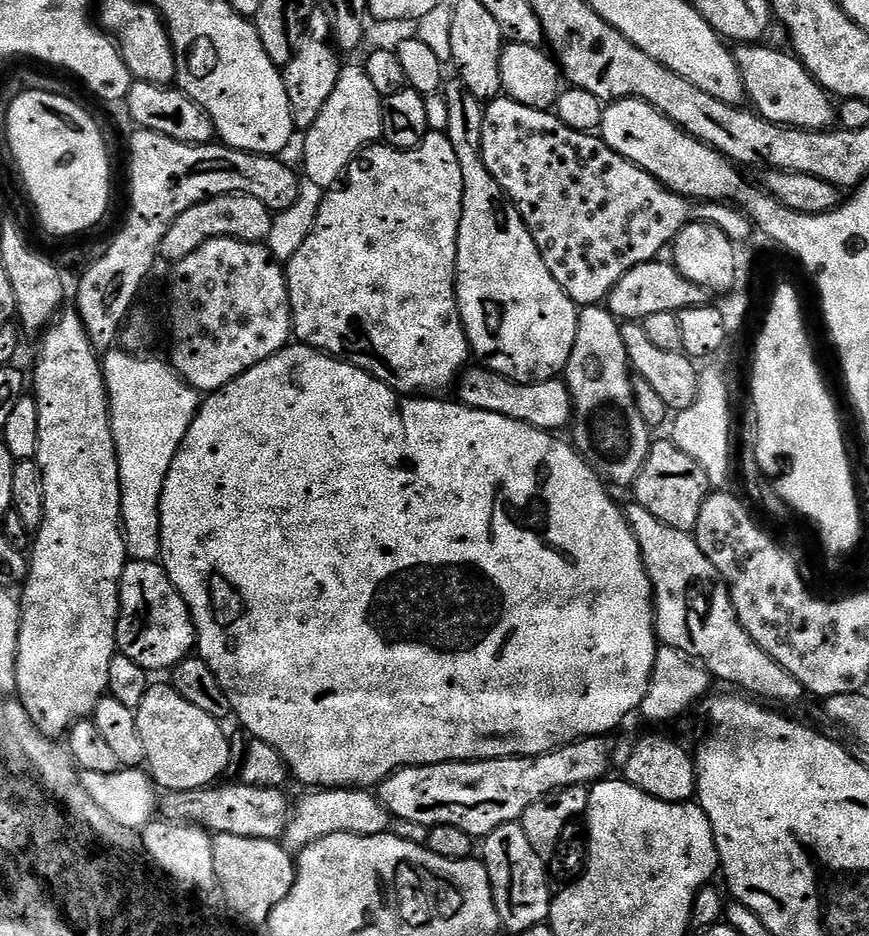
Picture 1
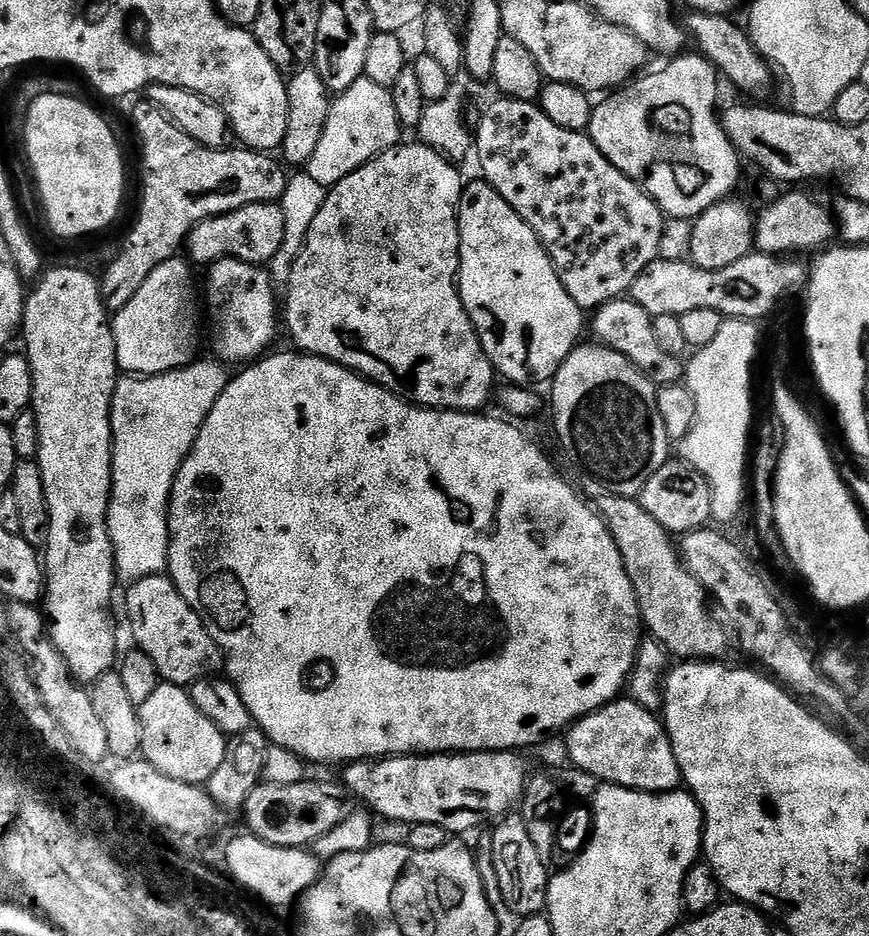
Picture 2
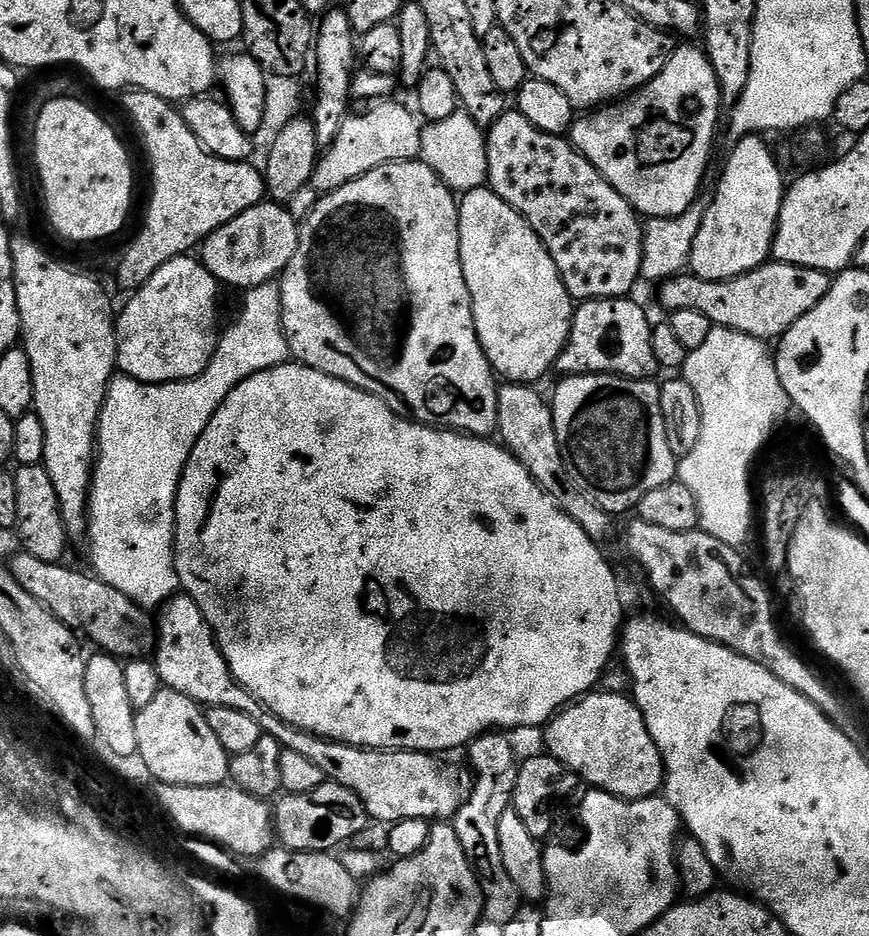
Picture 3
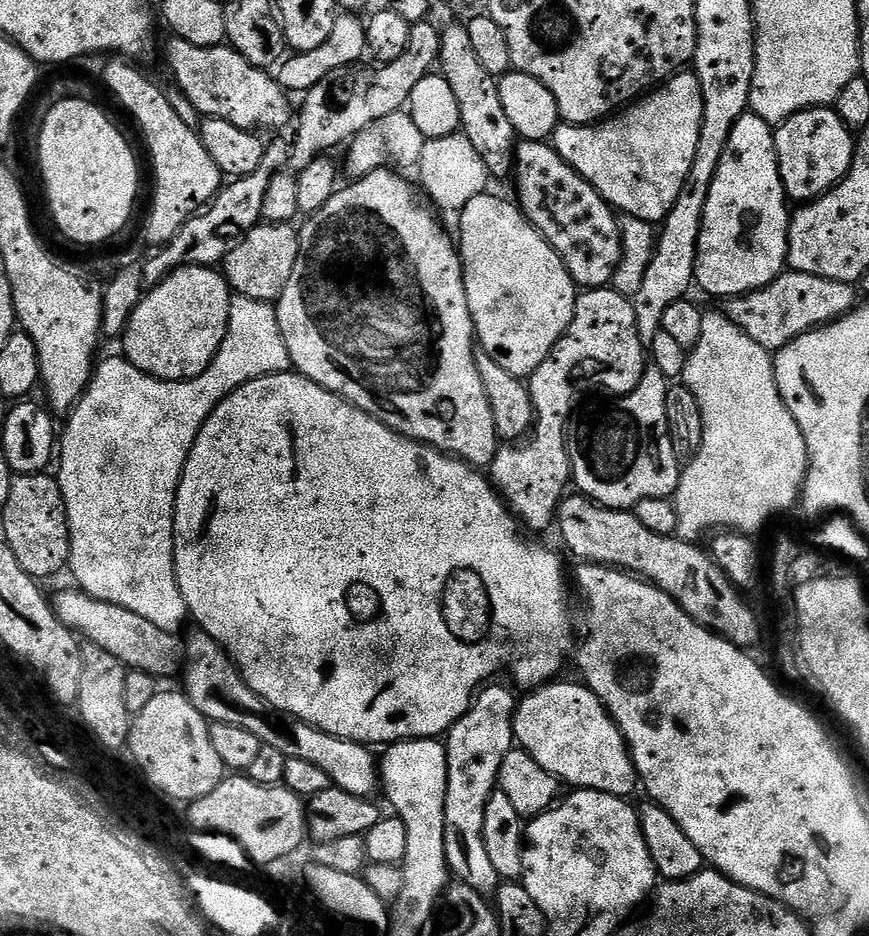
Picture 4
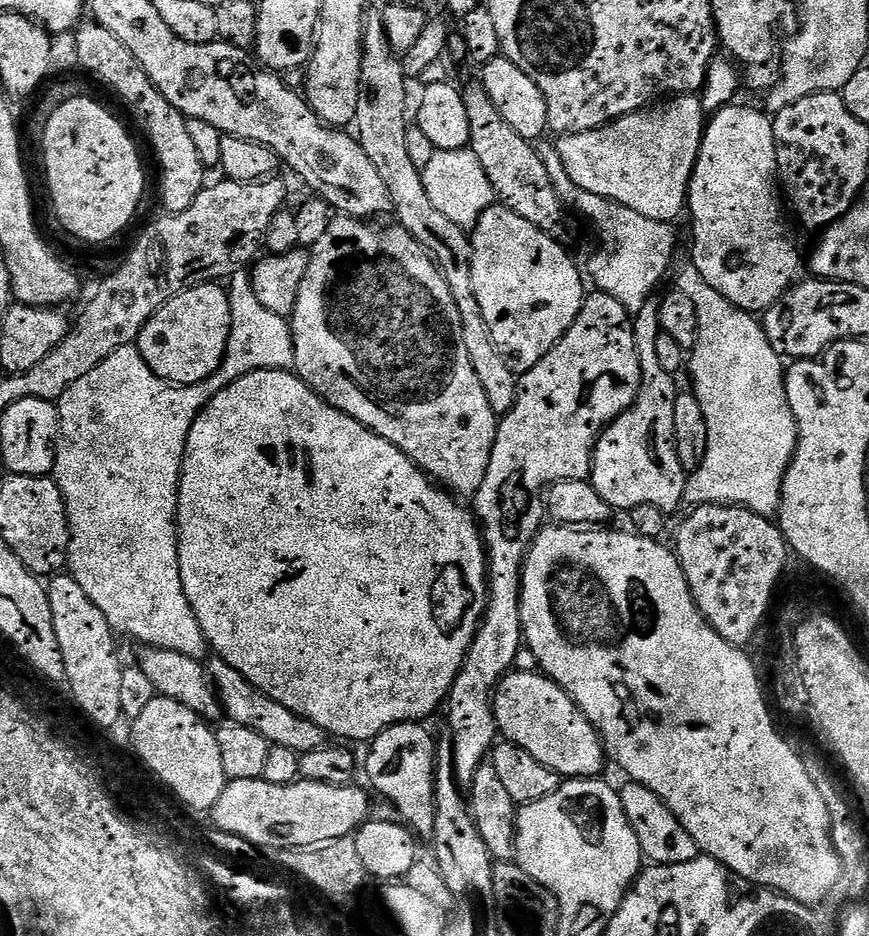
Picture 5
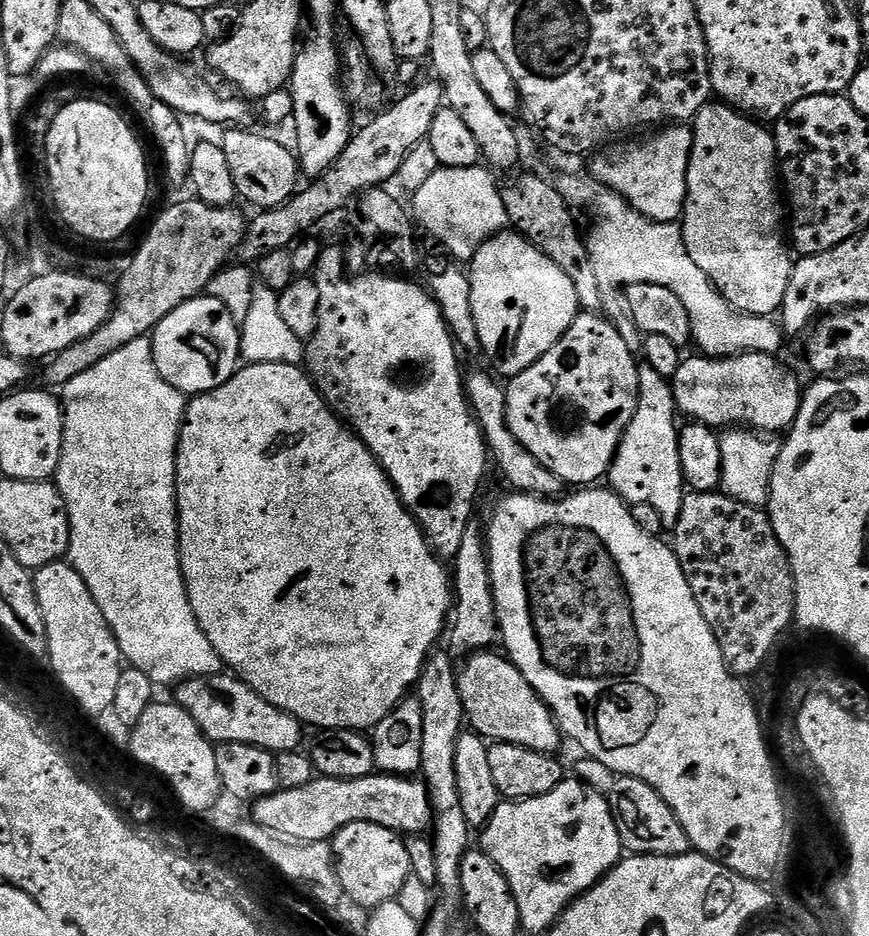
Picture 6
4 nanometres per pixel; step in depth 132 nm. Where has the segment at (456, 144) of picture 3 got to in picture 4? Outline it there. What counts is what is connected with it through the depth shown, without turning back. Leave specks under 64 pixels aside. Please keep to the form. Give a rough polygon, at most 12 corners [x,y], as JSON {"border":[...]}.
{"border":[[463,134],[425,140],[427,199],[452,214],[481,195],[488,167]]}

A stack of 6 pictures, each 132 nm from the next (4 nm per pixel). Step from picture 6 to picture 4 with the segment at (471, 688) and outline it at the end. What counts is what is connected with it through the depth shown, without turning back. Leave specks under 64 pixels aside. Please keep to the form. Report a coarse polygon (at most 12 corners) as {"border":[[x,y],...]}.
{"border":[[583,683],[517,703],[515,743],[573,789],[631,797],[637,764]]}

